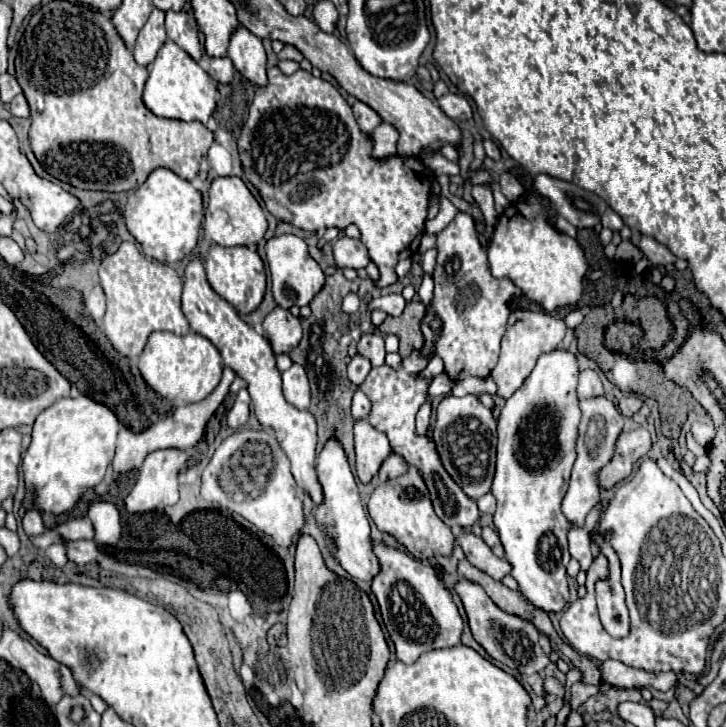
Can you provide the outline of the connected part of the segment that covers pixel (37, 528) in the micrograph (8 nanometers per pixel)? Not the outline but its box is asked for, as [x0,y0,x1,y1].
[21,508,47,536]

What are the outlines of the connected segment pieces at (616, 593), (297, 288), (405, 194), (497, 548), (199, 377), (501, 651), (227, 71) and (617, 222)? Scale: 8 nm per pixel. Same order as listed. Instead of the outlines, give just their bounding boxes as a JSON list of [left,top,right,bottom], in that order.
[[595,534,629,638],[265,234,325,308],[239,66,433,286],[481,528,503,558],[139,332,223,404],[455,580,549,676],[209,56,235,84],[601,208,623,232]]

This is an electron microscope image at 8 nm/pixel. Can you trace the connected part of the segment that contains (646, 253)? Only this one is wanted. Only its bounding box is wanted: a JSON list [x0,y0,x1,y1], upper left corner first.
[637,236,675,266]

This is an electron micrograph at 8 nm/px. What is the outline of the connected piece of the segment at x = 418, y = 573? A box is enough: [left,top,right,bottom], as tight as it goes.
[371,540,463,664]

